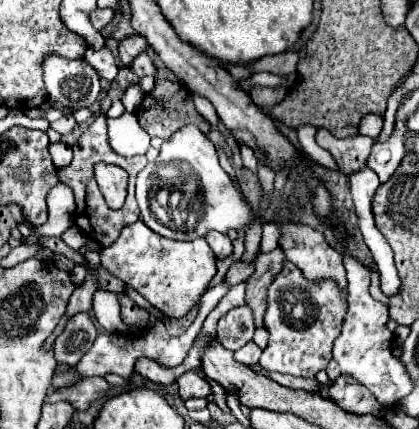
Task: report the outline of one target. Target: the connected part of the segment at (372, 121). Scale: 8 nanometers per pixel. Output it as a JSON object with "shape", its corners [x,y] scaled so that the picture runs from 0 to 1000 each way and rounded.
{"shape":[[[876,266],[866,280],[862,280],[862,294],[857,294],[857,312],[871,312],[871,317],[890,317],[890,326],[905,317],[909,298],[914,298],[914,270],[905,266]]]}

